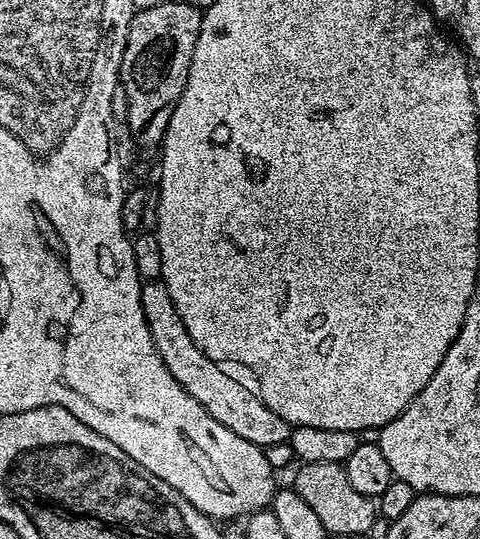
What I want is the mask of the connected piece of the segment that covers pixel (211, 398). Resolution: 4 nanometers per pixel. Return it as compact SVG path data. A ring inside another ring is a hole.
M161 281L143 282L140 305L144 309L144 321L148 321L148 333L156 345L156 353L160 353L168 373L172 373L172 377L176 377L178 384L189 395L196 397L196 401L200 401L200 405L204 405L206 412L212 417L216 417L216 421L220 421L220 425L224 425L224 429L232 429L232 433L236 433L236 437L244 437L244 441L252 441L252 445L261 448L268 445L280 445L289 440L292 424L281 419L276 413L272 413L272 409L268 409L268 405L264 405L264 401L257 391L244 389L244 385L241 384L237 374L232 373L232 375L229 375L226 372L229 370L223 369L217 363L213 363L199 349L196 341L192 341L192 337L188 337L188 329L184 329L184 321L180 321L180 313L176 313L176 305L172 305L172 297L168 297L168 289Z

